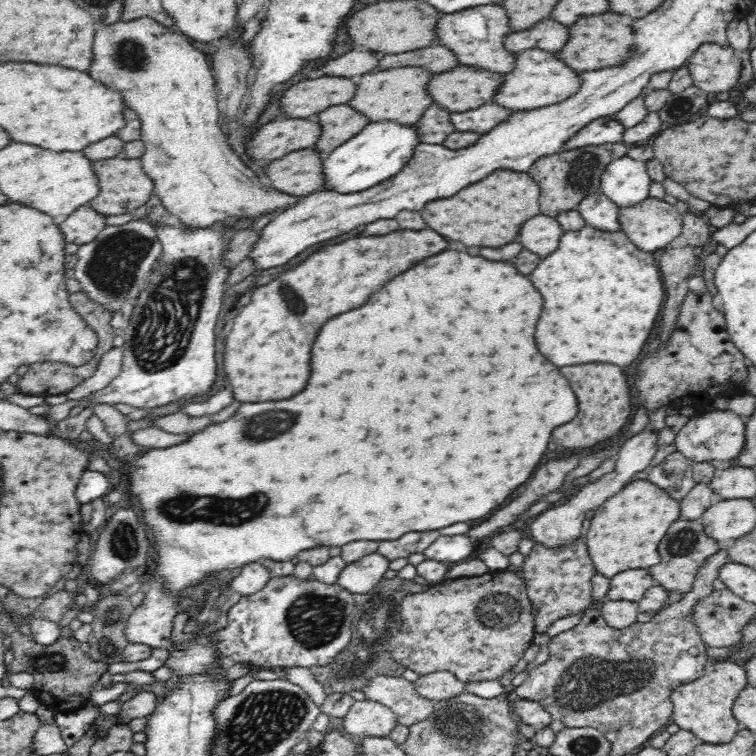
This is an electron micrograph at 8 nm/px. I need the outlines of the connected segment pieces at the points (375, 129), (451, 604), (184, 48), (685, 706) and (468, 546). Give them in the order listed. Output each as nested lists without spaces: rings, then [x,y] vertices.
[[[395,121],[371,122],[361,133],[337,146],[323,158],[326,190],[337,190],[349,194],[369,189],[389,178],[395,177],[409,165],[421,138],[417,126],[398,124]]]
[[[490,570],[481,576],[442,580],[426,592],[405,595],[400,602],[400,628],[388,638],[386,649],[394,661],[420,675],[448,671],[464,684],[499,680],[523,658],[536,634],[534,608],[526,590],[520,574]]]
[[[150,17],[136,18],[136,20],[120,20],[114,24],[106,24],[104,28],[100,28],[96,32],[96,38],[94,38],[94,60],[92,60],[92,66],[90,66],[90,76],[94,80],[100,80],[102,84],[106,84],[110,88],[120,90],[122,96],[124,96],[126,106],[140,116],[142,121],[142,140],[144,140],[146,145],[146,152],[140,158],[142,166],[145,173],[154,181],[154,194],[160,197],[162,204],[172,214],[173,220],[183,223],[184,226],[210,228],[210,226],[225,222],[227,219],[257,218],[263,214],[268,214],[268,212],[274,212],[274,210],[282,211],[282,208],[287,209],[298,202],[298,198],[294,197],[294,195],[276,190],[267,182],[256,177],[254,172],[249,167],[246,167],[240,157],[230,148],[219,124],[219,109],[217,107],[217,92],[213,70],[206,61],[206,56],[193,46],[192,40],[184,33],[170,31],[170,27],[160,24]]]
[[[728,660],[712,661],[706,665],[702,678],[674,688],[671,694],[671,720],[680,729],[694,733],[703,743],[729,743],[742,727],[733,715],[734,701],[747,686],[744,667]]]
[[[440,536],[424,550],[424,559],[460,563],[472,554],[472,550],[474,540],[470,540],[468,536]]]

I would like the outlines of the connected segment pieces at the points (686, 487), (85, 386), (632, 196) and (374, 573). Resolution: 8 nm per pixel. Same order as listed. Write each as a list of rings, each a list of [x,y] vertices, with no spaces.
[[[674,452],[666,456],[661,464],[650,466],[647,480],[664,489],[670,498],[680,502],[696,484],[693,479],[695,464],[680,452]]]
[[[113,347],[102,359],[96,377],[91,377],[82,382],[82,385],[76,386],[74,390],[67,394],[68,400],[82,401],[86,398],[92,398],[92,394],[104,390],[110,386],[117,378],[123,362],[122,348]]]
[[[629,156],[613,160],[601,178],[602,192],[620,207],[644,202],[649,196],[651,177],[646,163]]]
[[[370,554],[354,564],[348,564],[338,576],[338,584],[352,594],[367,594],[373,590],[388,570],[389,560],[382,554]]]

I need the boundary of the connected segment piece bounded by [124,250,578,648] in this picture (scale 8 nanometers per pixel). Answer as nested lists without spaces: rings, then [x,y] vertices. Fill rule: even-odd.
[[[442,252],[404,274],[390,280],[380,292],[376,292],[362,308],[350,310],[326,322],[318,332],[318,338],[312,348],[312,374],[308,386],[296,394],[294,398],[282,402],[258,402],[258,404],[242,404],[234,414],[234,420],[226,420],[222,424],[212,424],[204,432],[191,436],[188,442],[163,449],[149,449],[143,453],[132,466],[131,490],[140,502],[142,518],[150,526],[156,536],[153,544],[158,550],[158,562],[153,572],[154,580],[146,598],[129,616],[124,635],[128,643],[144,644],[152,648],[170,648],[172,641],[172,620],[176,618],[178,608],[178,590],[184,590],[196,582],[200,582],[208,572],[216,570],[232,570],[238,566],[250,564],[263,558],[280,562],[290,561],[298,553],[316,548],[316,546],[344,546],[352,540],[386,540],[400,538],[412,530],[438,530],[452,526],[456,522],[478,520],[490,514],[492,506],[504,504],[512,492],[530,480],[536,466],[540,464],[550,434],[554,428],[570,422],[578,414],[578,400],[572,392],[566,378],[562,378],[560,368],[550,360],[542,358],[538,346],[534,342],[536,322],[542,314],[542,296],[534,288],[534,284],[522,276],[508,262],[490,262],[486,258],[470,256],[466,252]],[[270,410],[290,412],[296,420],[284,434],[278,434],[272,440],[262,440],[262,444],[244,442],[244,438],[236,436],[236,420],[238,416],[260,416]]]

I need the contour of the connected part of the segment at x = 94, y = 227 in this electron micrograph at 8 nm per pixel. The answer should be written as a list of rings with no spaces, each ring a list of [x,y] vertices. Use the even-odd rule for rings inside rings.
[[[90,206],[77,208],[70,216],[58,220],[60,230],[66,242],[88,244],[104,230],[106,216]]]

